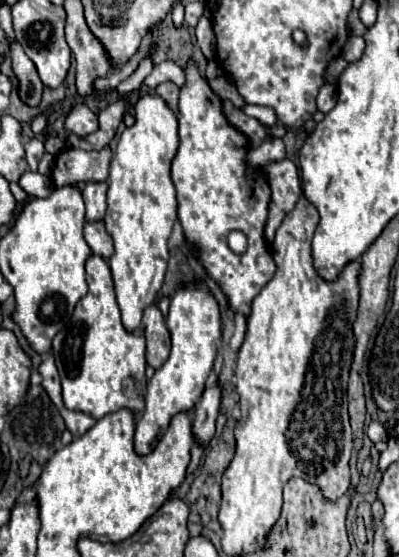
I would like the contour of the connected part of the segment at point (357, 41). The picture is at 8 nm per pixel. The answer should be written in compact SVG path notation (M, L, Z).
M350 36L348 43L344 45L344 59L346 61L358 61L358 57L364 53L364 39L360 36Z

